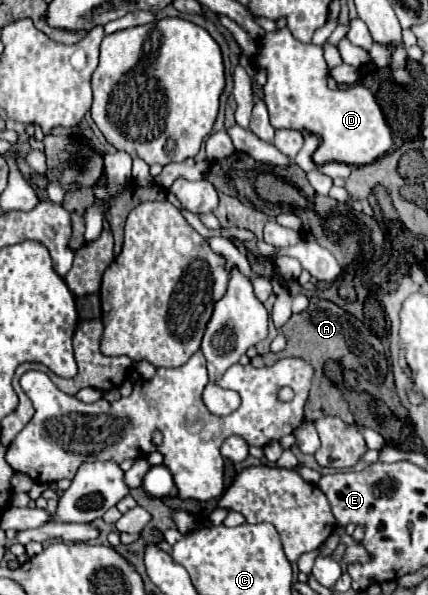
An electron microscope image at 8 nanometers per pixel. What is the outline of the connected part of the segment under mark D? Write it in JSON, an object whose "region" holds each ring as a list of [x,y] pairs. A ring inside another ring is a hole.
{"region":[[[289,29],[271,31],[265,37],[257,39],[255,43],[257,43],[255,67],[267,73],[267,83],[263,85],[263,93],[265,93],[263,101],[267,105],[271,125],[275,129],[295,129],[295,131],[307,131],[307,133],[317,135],[321,139],[317,151],[313,153],[313,161],[317,165],[331,163],[331,161],[339,161],[347,165],[367,165],[391,149],[393,145],[391,129],[385,123],[385,117],[369,89],[365,89],[363,85],[353,85],[353,87],[331,91],[327,87],[327,65],[325,65],[323,51],[319,45],[313,45],[313,43],[305,45],[297,41],[289,33]]]}

